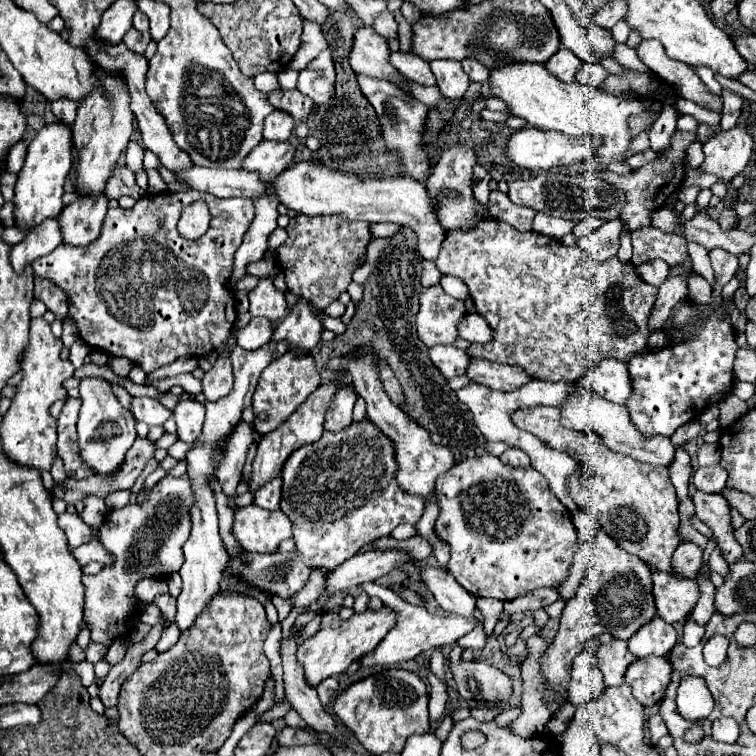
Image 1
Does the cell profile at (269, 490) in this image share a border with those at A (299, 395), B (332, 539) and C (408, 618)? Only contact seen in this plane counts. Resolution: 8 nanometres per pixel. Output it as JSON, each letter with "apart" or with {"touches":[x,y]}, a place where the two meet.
{"A":"apart","B":{"touches":[281,492]},"C":"apart"}

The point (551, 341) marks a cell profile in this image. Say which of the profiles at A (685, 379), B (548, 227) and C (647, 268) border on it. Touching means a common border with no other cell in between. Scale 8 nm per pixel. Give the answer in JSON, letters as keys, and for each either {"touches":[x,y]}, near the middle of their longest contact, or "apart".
{"A":{"touches":[636,353]},"B":{"touches":[546,235]},"C":{"touches":[644,279]}}

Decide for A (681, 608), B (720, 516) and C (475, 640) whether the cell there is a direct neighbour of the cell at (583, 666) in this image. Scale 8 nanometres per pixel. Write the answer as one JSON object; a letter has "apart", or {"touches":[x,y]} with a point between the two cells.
{"A":"apart","B":"apart","C":"apart"}

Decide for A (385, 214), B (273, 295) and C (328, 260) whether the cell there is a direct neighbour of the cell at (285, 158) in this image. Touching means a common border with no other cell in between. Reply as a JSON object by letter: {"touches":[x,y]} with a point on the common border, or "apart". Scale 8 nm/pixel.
{"A":{"touches":[279,174]},"B":"apart","C":"apart"}

